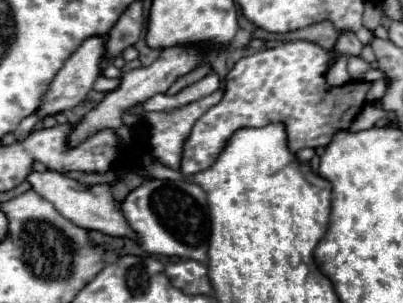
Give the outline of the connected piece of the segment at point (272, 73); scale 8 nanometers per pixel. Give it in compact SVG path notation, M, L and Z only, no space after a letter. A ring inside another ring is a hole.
M285 45L263 49L255 55L243 57L235 63L225 77L225 97L211 107L193 127L191 137L185 143L181 173L193 175L213 165L215 157L223 151L229 137L241 127L265 127L273 121L287 125L289 147L297 153L303 147L325 147L331 143L339 129L347 129L365 103L369 83L355 81L343 87L329 87L325 83L325 69L331 53L319 45L293 45L285 51Z

